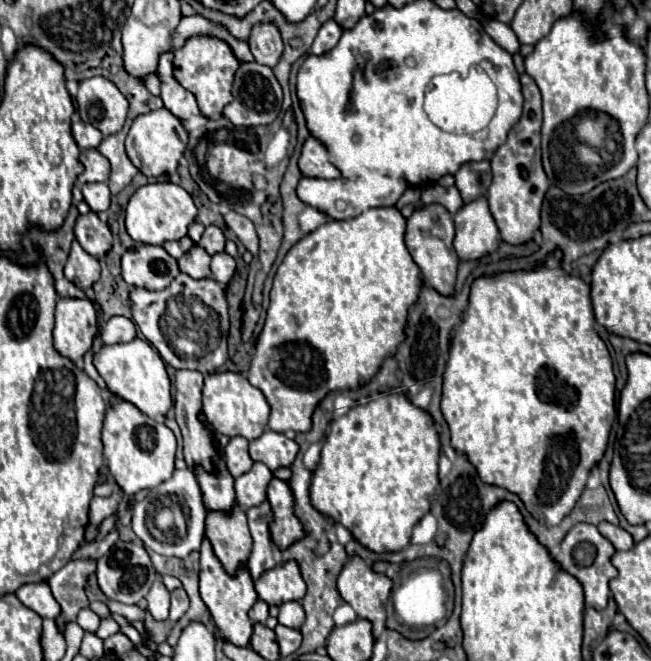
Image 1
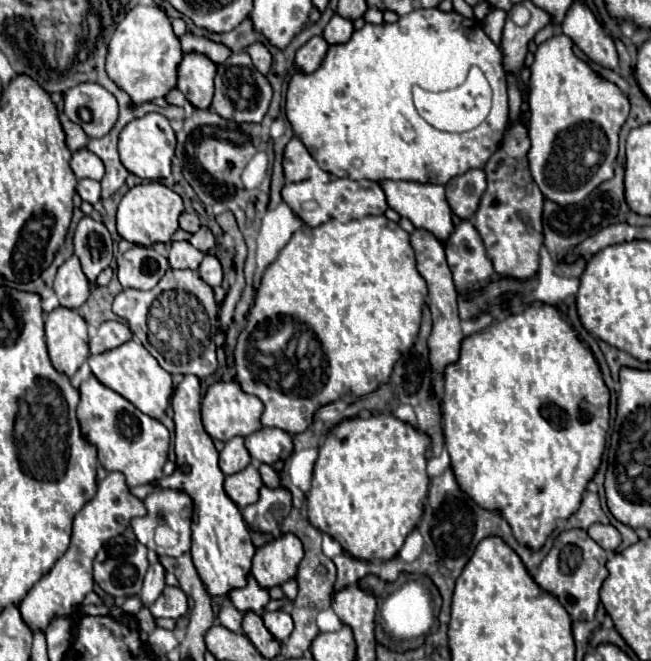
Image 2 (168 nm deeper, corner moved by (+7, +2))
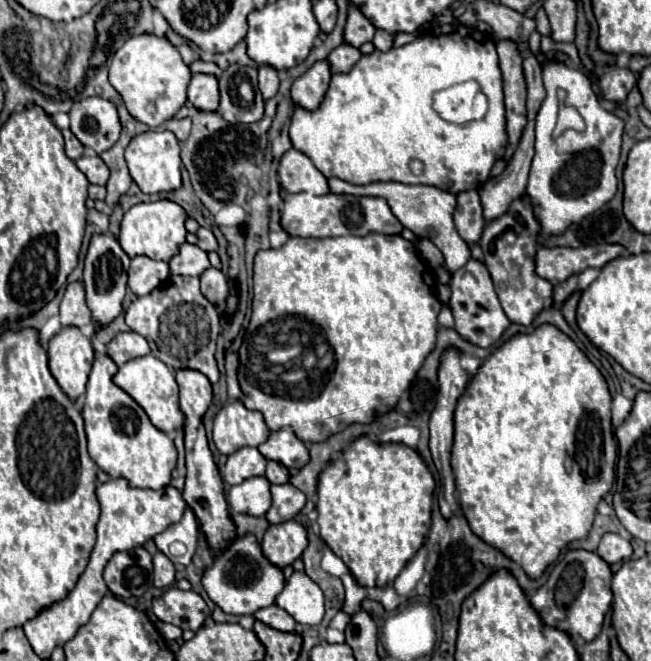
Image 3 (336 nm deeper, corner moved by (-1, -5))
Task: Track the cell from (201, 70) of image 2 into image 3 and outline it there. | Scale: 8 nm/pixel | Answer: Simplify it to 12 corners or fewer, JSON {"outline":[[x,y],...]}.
{"outline":[[193,75],[187,97],[201,111],[219,107],[217,79]]}

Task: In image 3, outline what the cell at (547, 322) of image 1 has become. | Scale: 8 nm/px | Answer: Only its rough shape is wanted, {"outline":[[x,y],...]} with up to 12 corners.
{"outline":[[557,327],[491,353],[451,467],[481,541],[539,579],[593,527],[617,449]]}

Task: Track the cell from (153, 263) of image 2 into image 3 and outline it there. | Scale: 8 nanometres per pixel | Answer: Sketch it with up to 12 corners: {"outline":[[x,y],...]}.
{"outline":[[133,257],[129,289],[149,295],[169,277],[169,265]]}

